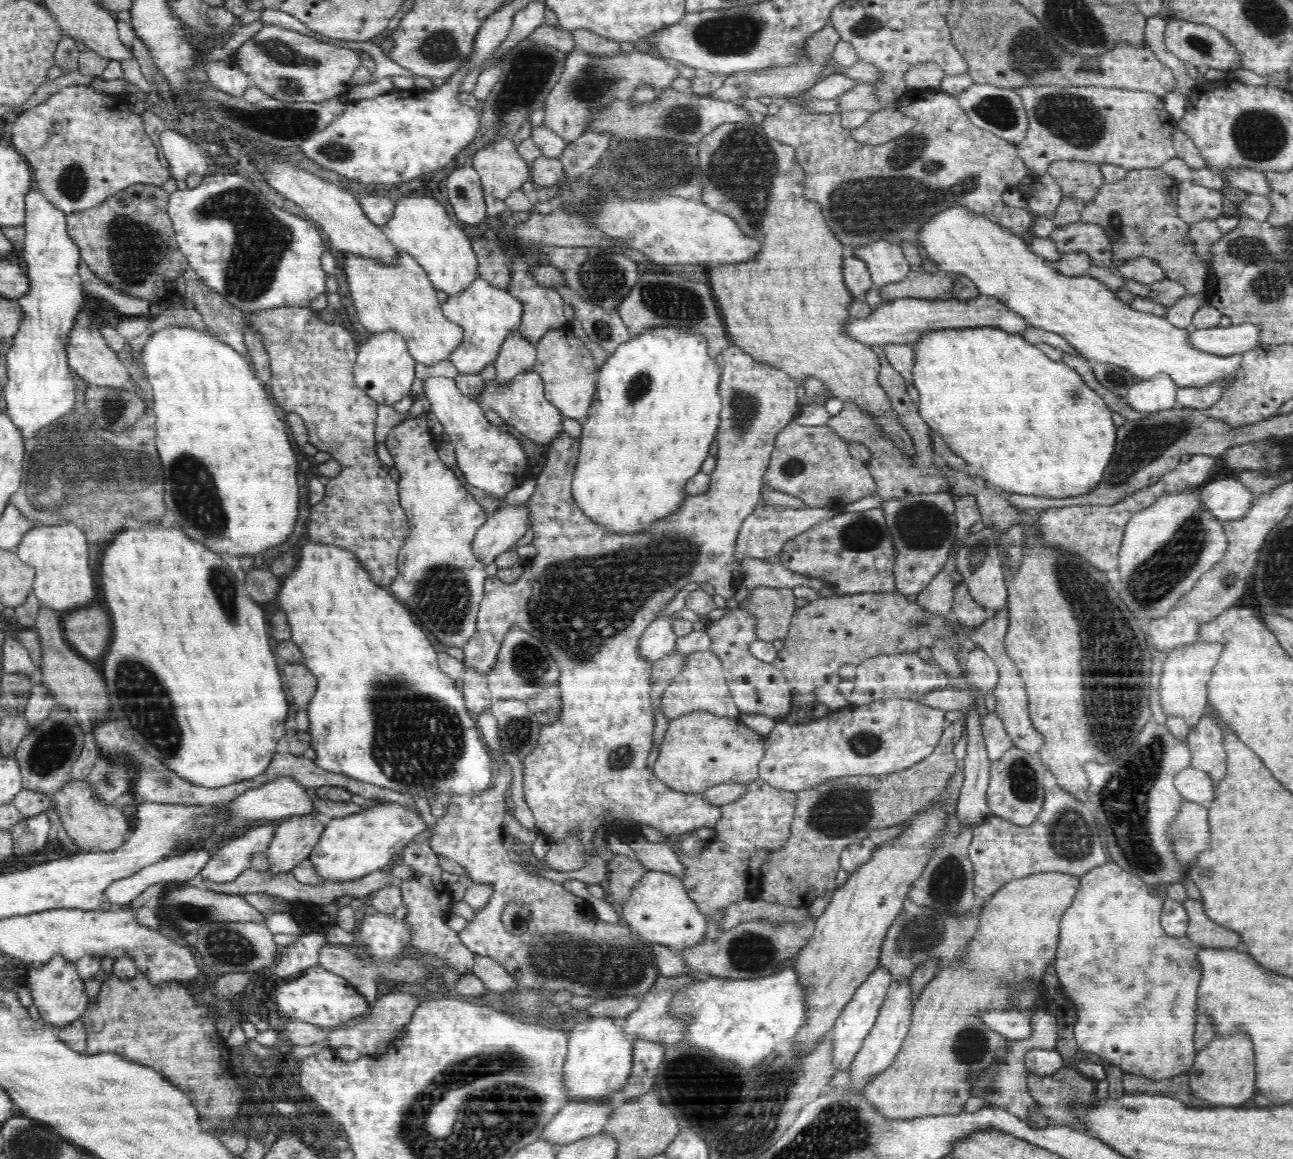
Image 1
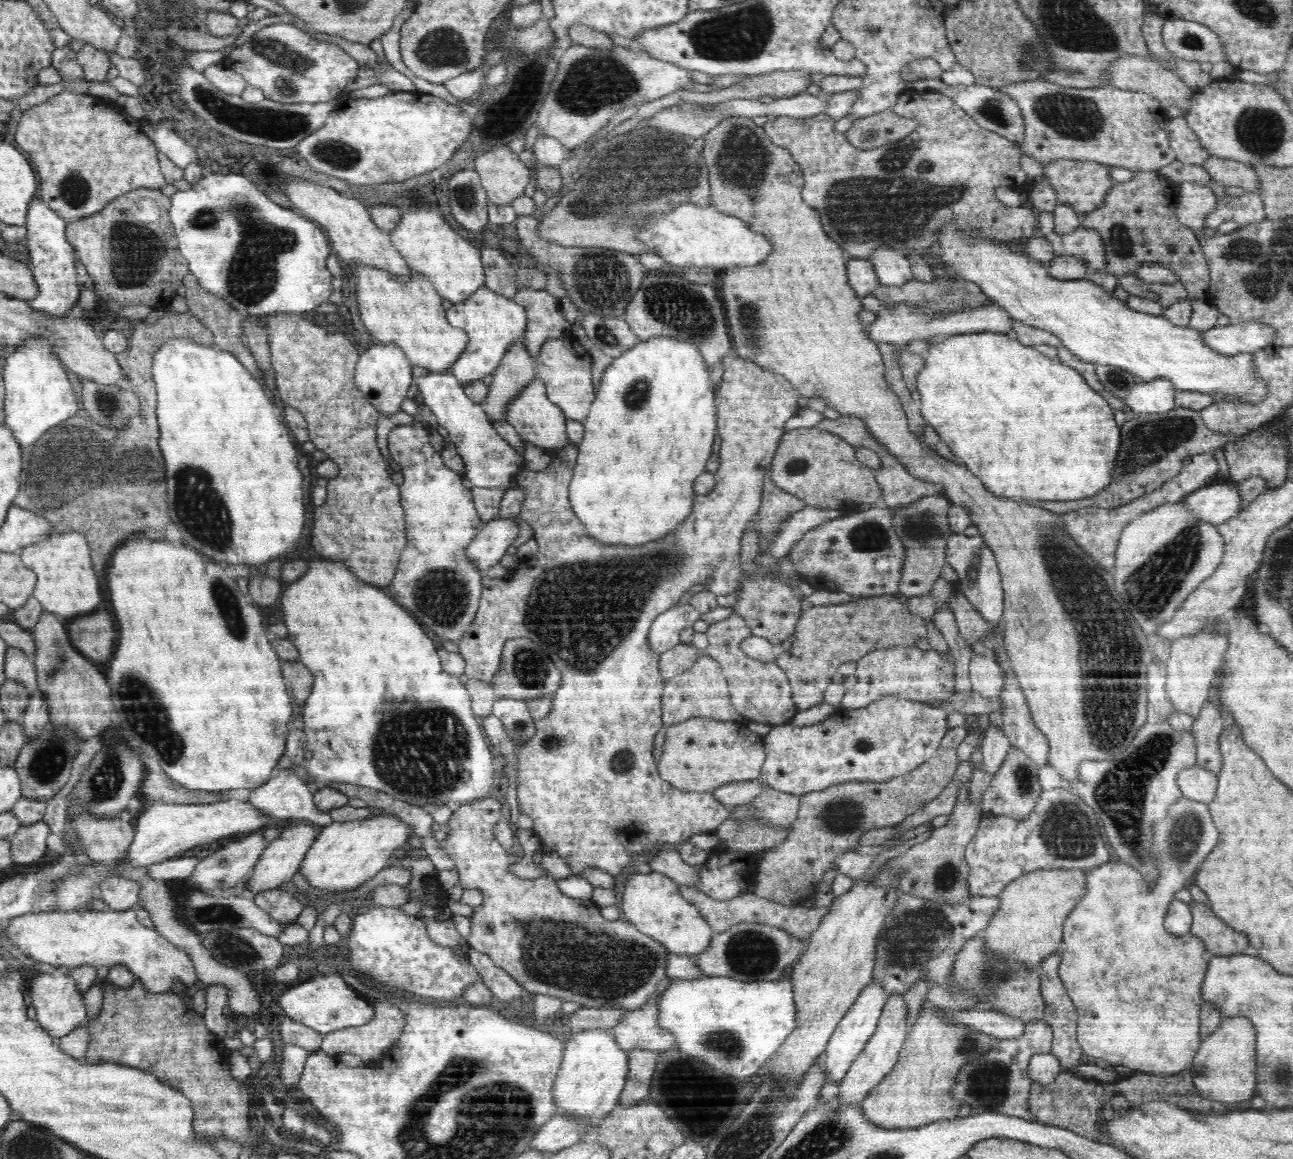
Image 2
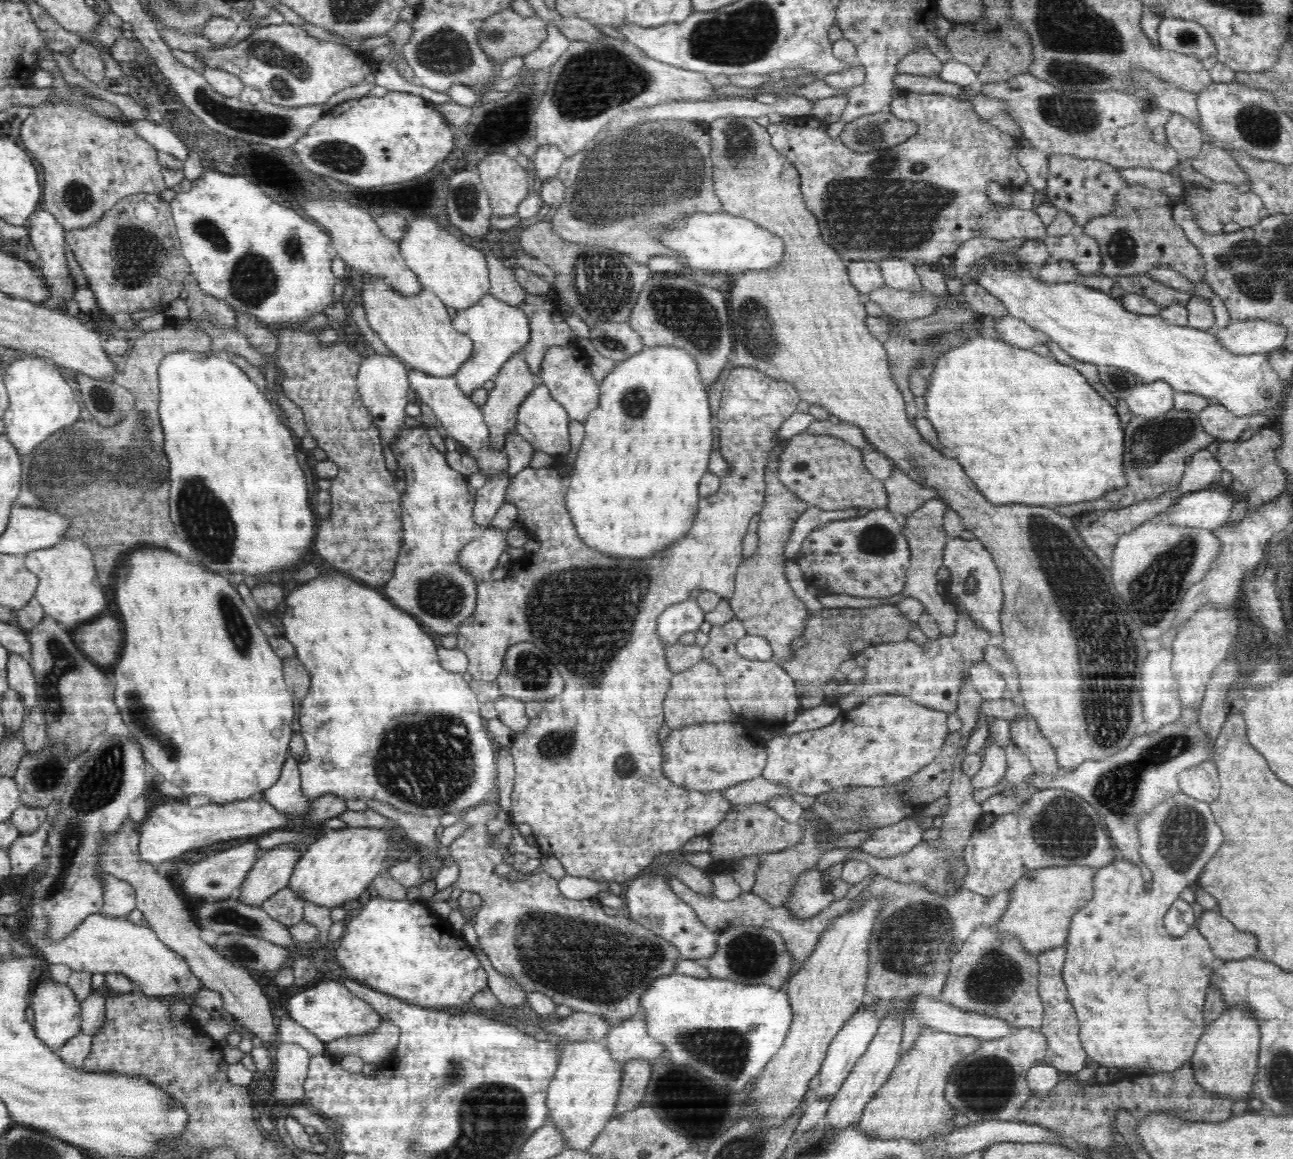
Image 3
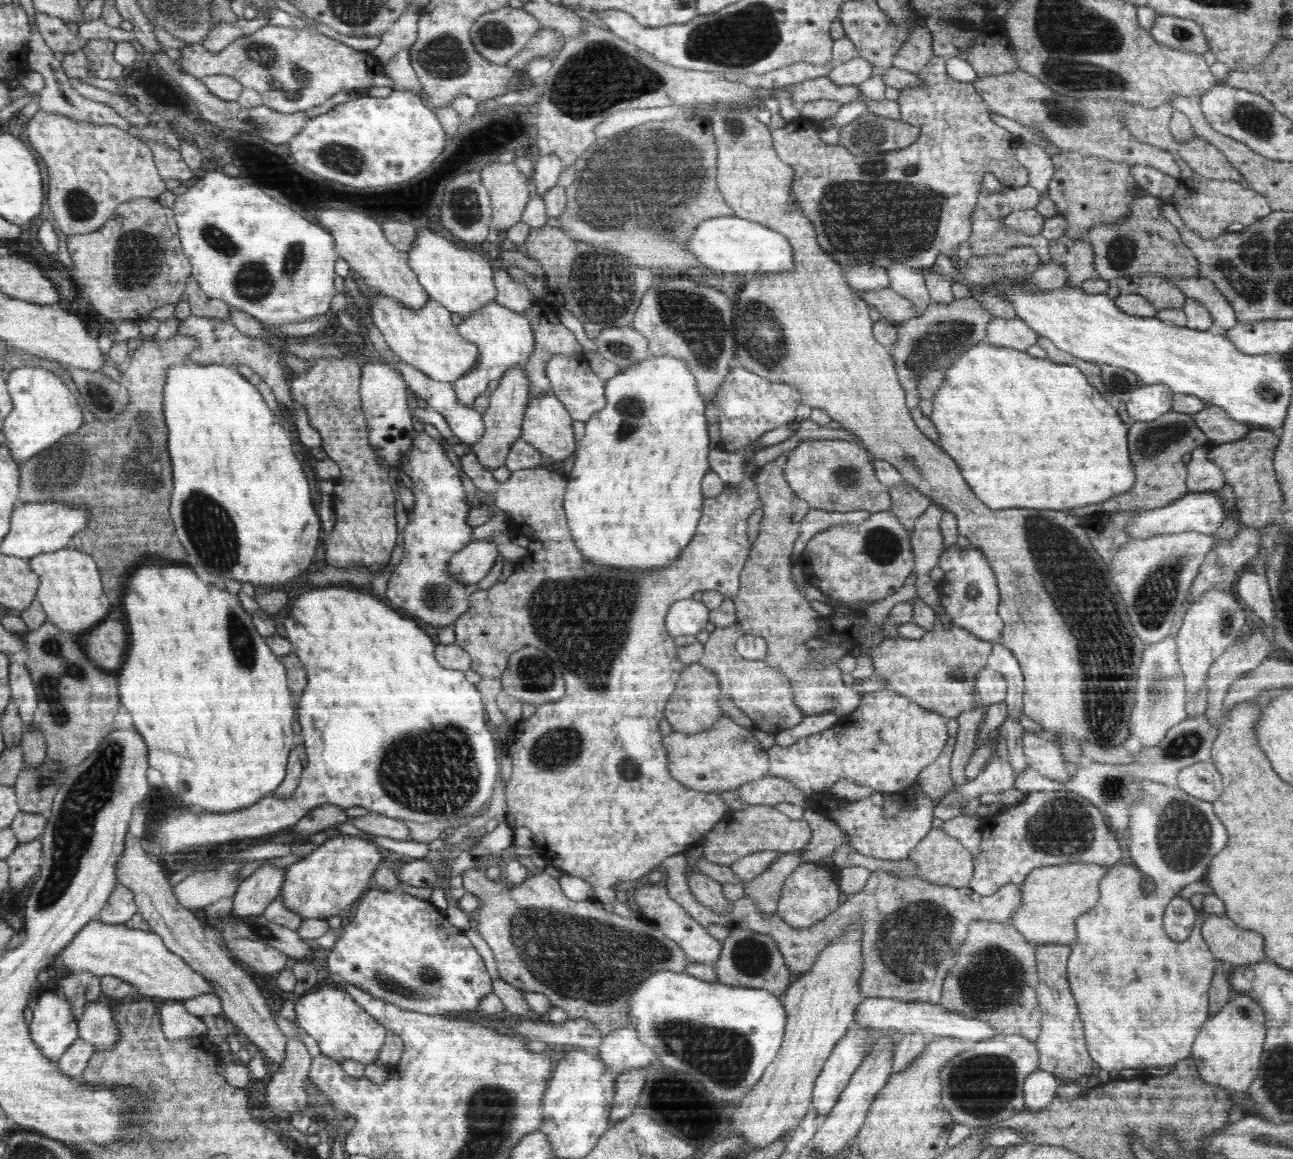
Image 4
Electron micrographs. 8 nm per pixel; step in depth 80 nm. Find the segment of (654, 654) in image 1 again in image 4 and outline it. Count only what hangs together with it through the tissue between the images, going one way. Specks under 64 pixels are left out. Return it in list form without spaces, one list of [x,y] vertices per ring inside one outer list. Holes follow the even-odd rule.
[[[685,598],[676,601],[668,609],[665,626],[670,637],[685,635],[696,636],[706,630],[706,624],[709,622],[708,608],[703,602],[692,598]]]

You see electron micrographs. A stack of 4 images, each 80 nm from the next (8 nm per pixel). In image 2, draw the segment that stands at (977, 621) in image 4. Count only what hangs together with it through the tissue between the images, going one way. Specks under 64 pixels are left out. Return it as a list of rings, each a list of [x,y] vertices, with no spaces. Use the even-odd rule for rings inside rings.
[[[956,533],[948,538],[946,548],[946,562],[956,571],[958,575],[954,586],[964,593],[972,608],[988,621],[990,628],[994,629],[1001,624],[1004,610],[1004,590],[1001,583],[1000,569],[997,565],[996,557],[992,549],[988,548],[988,543],[984,537],[979,535],[967,536]]]

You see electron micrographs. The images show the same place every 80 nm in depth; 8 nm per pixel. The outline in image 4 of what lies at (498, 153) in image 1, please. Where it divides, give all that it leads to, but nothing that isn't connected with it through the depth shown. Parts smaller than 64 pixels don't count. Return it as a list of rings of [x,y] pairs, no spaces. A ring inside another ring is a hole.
[[[494,161],[483,166],[480,173],[493,208],[491,222],[499,232],[506,231],[521,221],[524,207],[530,201],[527,176],[513,161]]]

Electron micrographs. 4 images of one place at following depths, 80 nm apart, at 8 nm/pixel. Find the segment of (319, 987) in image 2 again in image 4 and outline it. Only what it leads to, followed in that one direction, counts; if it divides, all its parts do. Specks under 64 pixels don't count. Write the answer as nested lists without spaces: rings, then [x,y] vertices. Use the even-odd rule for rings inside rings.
[[[324,986],[320,990],[308,991],[294,1005],[295,1022],[320,1045],[321,1054],[338,1062],[358,1061],[366,1066],[376,1064],[377,1052],[384,1044],[386,1029],[364,1007],[340,988]]]

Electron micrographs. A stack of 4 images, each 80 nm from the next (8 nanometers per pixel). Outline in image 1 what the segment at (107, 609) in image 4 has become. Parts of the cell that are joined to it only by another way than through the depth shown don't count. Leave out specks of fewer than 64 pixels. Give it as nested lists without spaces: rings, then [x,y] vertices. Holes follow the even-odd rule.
[[[38,524],[38,528],[28,532],[14,550],[24,564],[33,566],[33,593],[42,605],[54,610],[74,610],[80,606],[88,606],[96,598],[94,574],[88,563],[86,541],[84,531],[76,525]]]

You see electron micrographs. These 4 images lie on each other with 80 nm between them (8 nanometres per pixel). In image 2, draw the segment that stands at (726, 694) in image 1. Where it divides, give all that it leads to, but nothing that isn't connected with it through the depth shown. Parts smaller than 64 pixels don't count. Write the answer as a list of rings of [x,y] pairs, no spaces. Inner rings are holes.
[[[706,654],[698,657],[690,670],[669,680],[663,690],[661,709],[661,717],[666,728],[694,717],[704,717],[714,721],[737,721],[739,723],[742,718],[730,701],[729,688],[720,665]]]

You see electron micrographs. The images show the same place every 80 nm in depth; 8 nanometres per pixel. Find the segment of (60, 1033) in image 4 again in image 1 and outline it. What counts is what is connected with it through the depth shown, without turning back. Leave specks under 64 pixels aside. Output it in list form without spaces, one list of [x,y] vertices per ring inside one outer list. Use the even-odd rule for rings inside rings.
[[[60,956],[43,963],[42,968],[34,968],[28,976],[29,992],[32,993],[33,1005],[36,1006],[41,1020],[60,1027],[78,1020],[87,1010],[89,996],[85,989],[85,982],[78,975],[75,964]]]

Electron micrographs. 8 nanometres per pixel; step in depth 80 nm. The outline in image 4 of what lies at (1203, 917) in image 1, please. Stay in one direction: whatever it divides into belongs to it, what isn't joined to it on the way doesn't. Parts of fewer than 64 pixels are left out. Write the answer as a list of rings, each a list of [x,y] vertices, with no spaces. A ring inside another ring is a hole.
[[[1209,915],[1201,926],[1201,935],[1204,937],[1204,941],[1206,941],[1215,960],[1228,966],[1255,965],[1256,962],[1262,960],[1262,956],[1266,960],[1266,956],[1262,952],[1262,948],[1264,948],[1263,934],[1240,928],[1235,922],[1232,922],[1232,919],[1224,915]]]

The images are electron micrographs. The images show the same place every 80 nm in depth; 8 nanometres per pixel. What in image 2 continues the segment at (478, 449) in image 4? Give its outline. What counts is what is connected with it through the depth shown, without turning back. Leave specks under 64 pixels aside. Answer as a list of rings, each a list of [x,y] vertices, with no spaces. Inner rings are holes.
[[[518,342],[510,346],[510,348],[504,355],[503,361],[500,362],[500,366],[496,368],[496,372],[492,374],[494,382],[490,384],[489,394],[484,402],[486,415],[489,417],[491,423],[508,423],[508,421],[506,421],[506,412],[508,412],[507,404],[537,377],[535,358],[533,358],[532,354],[528,353],[523,343]]]

